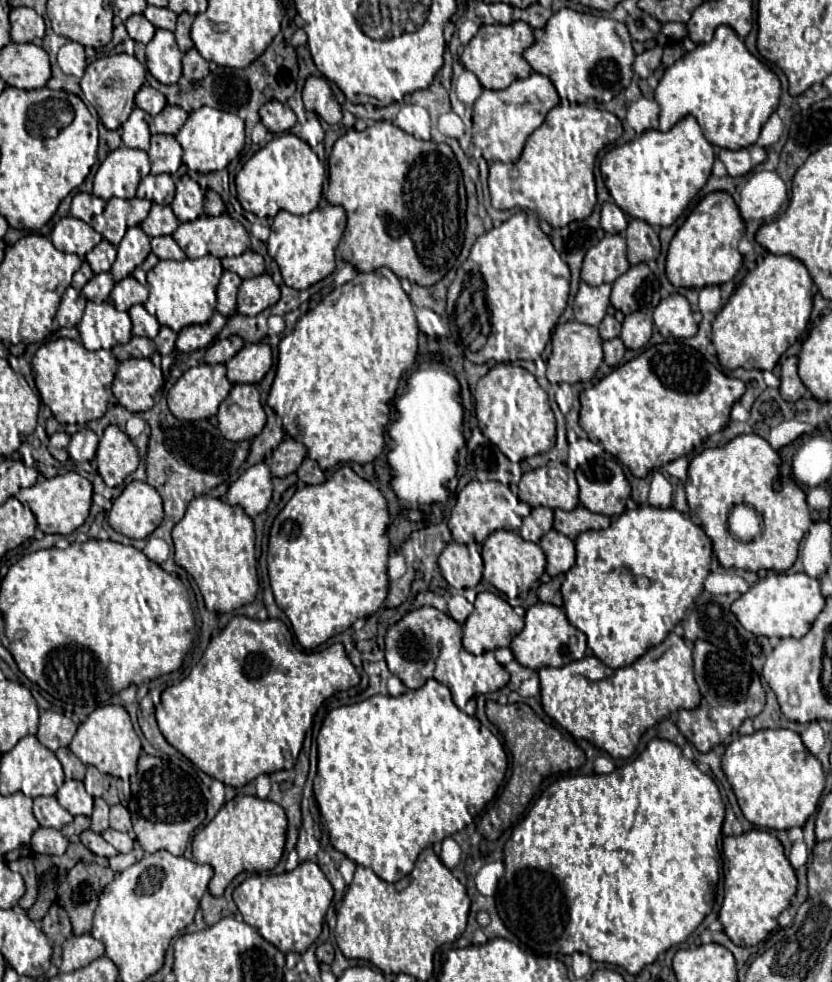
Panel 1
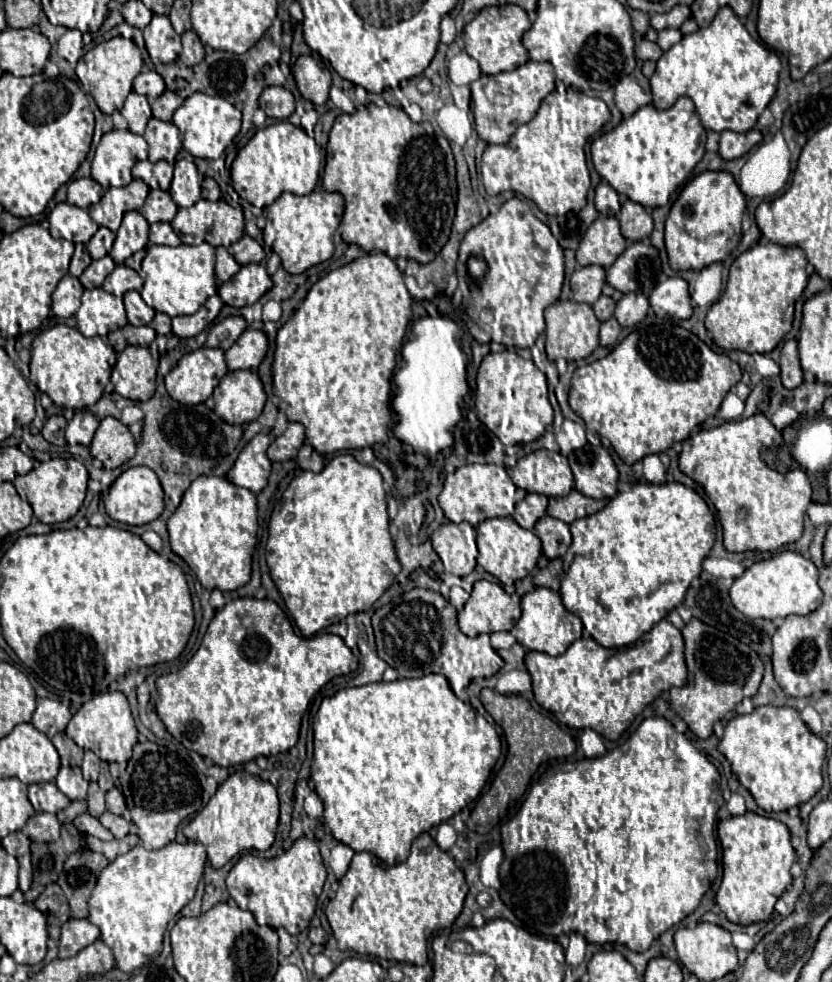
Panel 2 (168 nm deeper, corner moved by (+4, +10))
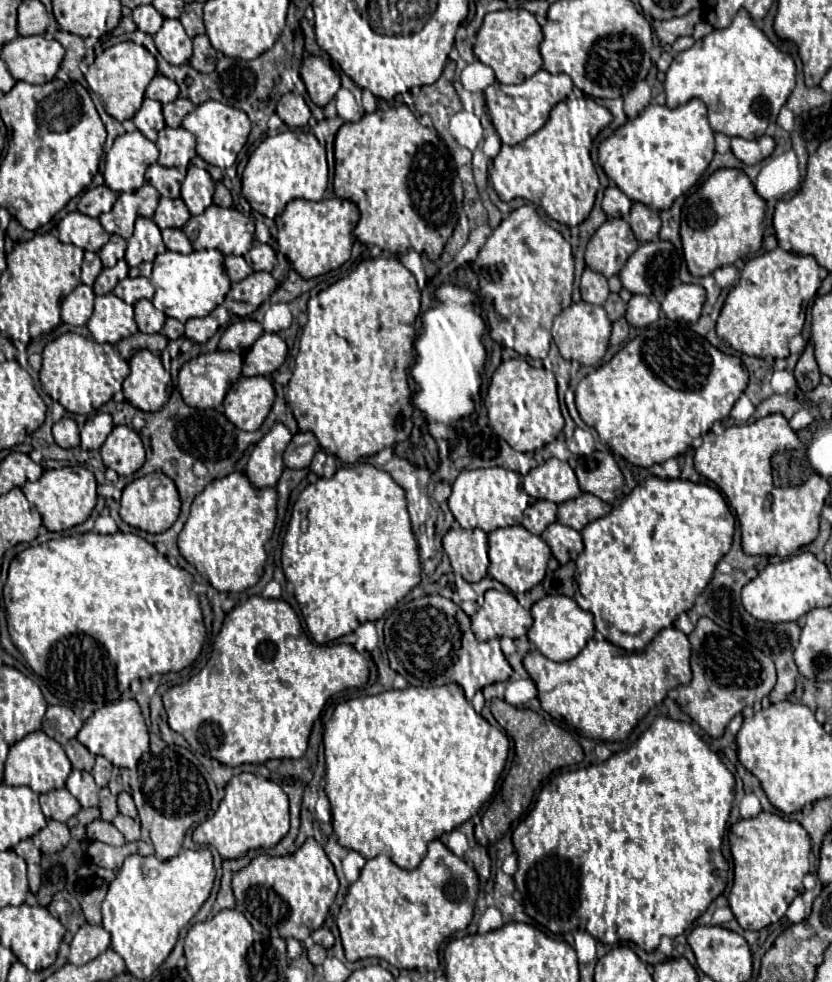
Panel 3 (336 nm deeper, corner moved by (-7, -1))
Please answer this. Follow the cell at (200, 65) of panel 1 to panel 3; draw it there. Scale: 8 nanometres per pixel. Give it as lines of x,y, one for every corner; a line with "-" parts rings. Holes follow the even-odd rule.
206,36
194,38
194,54
190,58
190,66
202,74
210,74
216,68
216,50
212,48

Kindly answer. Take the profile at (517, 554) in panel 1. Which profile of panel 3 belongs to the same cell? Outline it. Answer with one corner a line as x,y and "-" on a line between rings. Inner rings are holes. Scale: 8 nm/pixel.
516,524
508,528
498,528
488,534
488,556
490,556
490,568
488,568
490,576
496,578
500,584
504,584
510,592
520,594
520,592
528,592
530,588
538,586
544,580
546,564
552,552
540,536

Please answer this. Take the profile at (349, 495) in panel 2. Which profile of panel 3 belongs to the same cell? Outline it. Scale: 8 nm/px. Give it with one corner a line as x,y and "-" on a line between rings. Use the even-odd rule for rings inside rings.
372,464
344,466
332,478
320,478
316,484
310,484
292,508
282,544
282,568
286,580
294,586
306,628
316,644
326,644
356,630
364,622
382,618
386,610
394,608
420,582
420,560
404,490
388,472

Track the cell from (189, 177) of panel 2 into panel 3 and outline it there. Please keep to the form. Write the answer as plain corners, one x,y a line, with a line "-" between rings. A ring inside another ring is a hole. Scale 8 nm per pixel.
190,166
186,180
182,182
182,200
188,206
190,214
202,214
212,204
214,180
202,168

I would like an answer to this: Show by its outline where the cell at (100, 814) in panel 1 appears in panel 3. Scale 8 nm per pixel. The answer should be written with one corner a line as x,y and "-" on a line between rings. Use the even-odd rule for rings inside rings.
102,788
102,792
100,792
100,810
102,810
102,820
106,820
106,822
112,822
118,816
116,798
110,794
108,788

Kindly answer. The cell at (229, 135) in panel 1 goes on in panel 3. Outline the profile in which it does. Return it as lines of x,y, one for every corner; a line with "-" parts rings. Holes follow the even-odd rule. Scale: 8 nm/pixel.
206,100
204,104
196,106
182,122
182,128
196,136
196,152
198,156
218,168
230,168
236,162
238,152
244,148
248,134
250,134
250,120
248,116
232,106
226,106
216,100

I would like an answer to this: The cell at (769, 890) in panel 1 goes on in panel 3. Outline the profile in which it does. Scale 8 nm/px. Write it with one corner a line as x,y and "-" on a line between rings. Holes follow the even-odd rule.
760,812
756,818
736,822
729,833
734,858
734,886
728,896
730,910
744,930
762,930
776,924
786,914
790,902
804,892
802,878
810,870
808,832
798,822

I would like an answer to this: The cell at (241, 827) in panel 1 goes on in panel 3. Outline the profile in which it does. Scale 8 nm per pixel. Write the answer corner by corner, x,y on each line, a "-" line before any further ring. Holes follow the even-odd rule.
242,772
234,776
226,786
226,796
220,802
216,814
202,822
194,830
194,842
204,846
214,846
222,860
242,858
248,850
258,848
272,848
276,846
290,828
290,814
288,814
288,796
284,790
262,776

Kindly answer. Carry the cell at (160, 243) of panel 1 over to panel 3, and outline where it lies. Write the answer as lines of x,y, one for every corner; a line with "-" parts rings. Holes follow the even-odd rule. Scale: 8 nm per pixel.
166,228
166,230
162,230
162,238
164,238
166,248
172,250
172,252
180,252
180,254
190,254
192,252
190,240
178,228

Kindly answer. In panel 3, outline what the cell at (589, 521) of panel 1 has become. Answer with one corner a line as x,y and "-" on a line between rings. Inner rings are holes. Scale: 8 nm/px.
582,494
580,498
562,502
558,506
558,522
564,526
570,526
574,530
582,530
586,524
608,516
612,512
612,506
602,502
600,498
592,494

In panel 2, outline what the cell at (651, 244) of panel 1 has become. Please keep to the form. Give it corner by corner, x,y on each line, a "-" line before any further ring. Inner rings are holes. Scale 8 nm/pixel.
623,199
621,211
617,217
621,221
621,233
625,235
627,241
643,241
653,231
651,215
645,211
643,205
631,199

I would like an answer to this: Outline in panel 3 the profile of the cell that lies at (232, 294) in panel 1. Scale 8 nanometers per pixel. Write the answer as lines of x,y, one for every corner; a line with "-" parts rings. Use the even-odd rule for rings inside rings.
226,256
224,264
226,264
226,272
228,272
228,276
230,276
232,282
240,282
248,274
252,274
250,266
246,264
246,260
242,256

